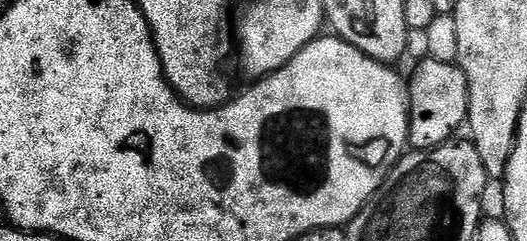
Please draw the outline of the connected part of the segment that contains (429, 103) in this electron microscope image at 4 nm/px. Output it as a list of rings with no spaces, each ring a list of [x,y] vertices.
[[[429,57],[423,61],[406,82],[410,99],[408,141],[413,150],[429,150],[449,141],[459,131],[456,129],[468,121],[468,85],[460,67],[455,62],[439,62]]]

